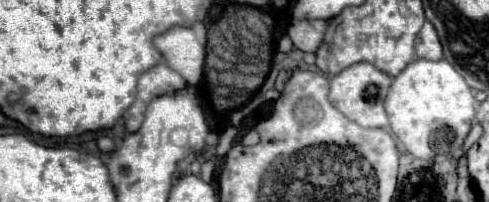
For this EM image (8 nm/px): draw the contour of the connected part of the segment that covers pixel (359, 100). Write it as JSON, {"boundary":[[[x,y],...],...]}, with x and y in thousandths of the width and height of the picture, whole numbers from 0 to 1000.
{"boundary":[[[734,307],[734,317],[706,337],[701,356],[693,356],[689,376],[677,386],[673,495],[718,604],[726,604],[742,634],[791,634],[796,594],[783,545],[783,495],[787,495],[796,426],[800,426],[800,386],[787,356],[771,347],[767,327],[759,327],[751,307]]]}

